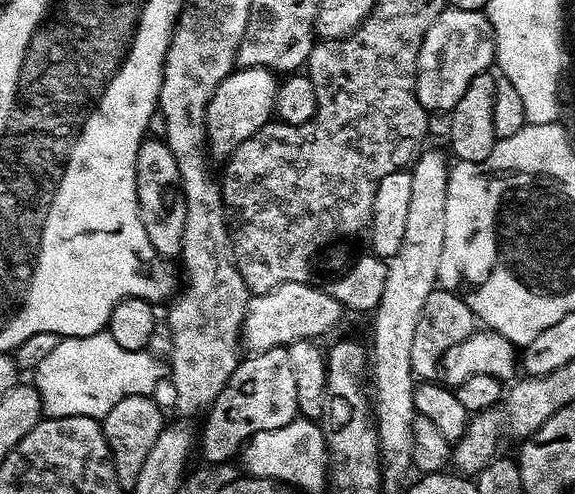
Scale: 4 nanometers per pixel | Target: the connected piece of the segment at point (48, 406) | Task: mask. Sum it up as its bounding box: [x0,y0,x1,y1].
[32,331,169,420]

